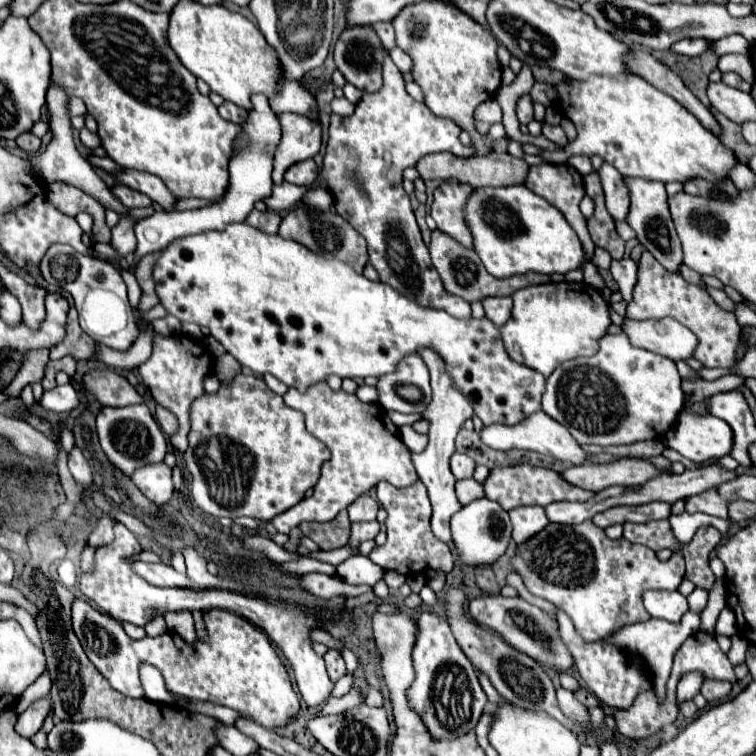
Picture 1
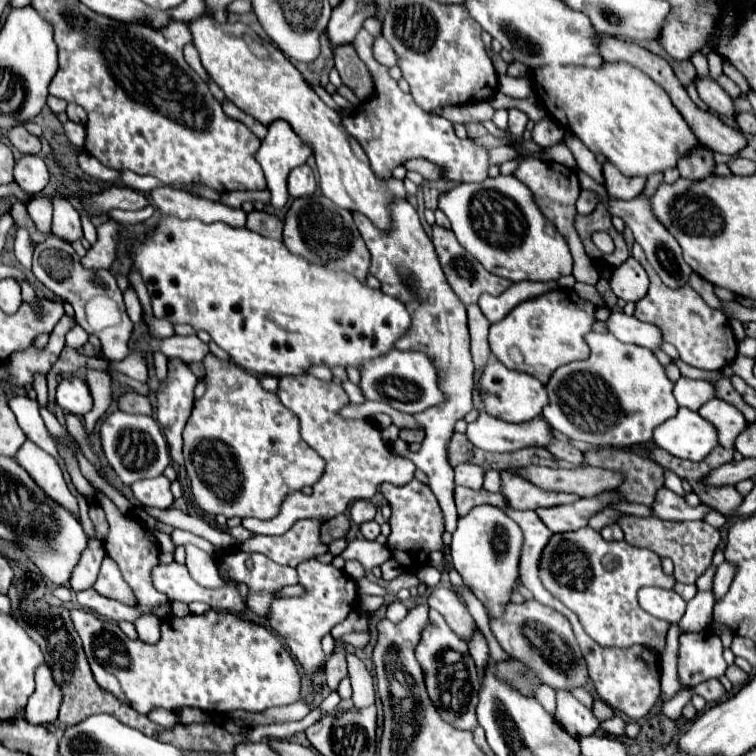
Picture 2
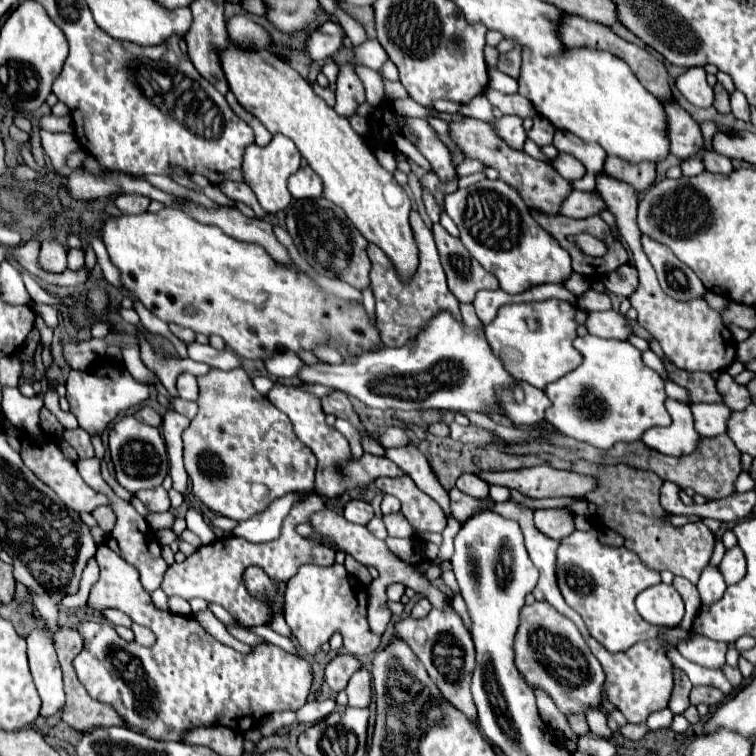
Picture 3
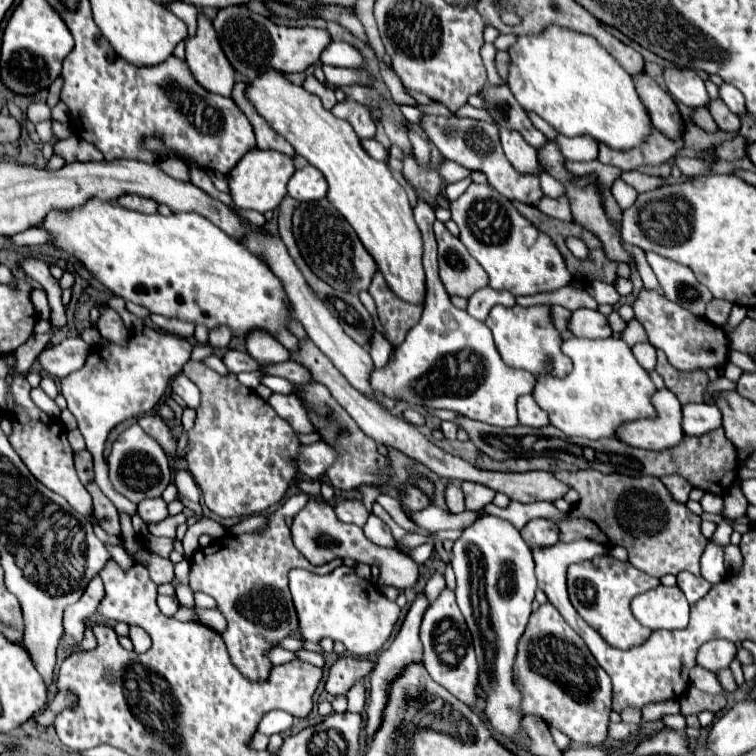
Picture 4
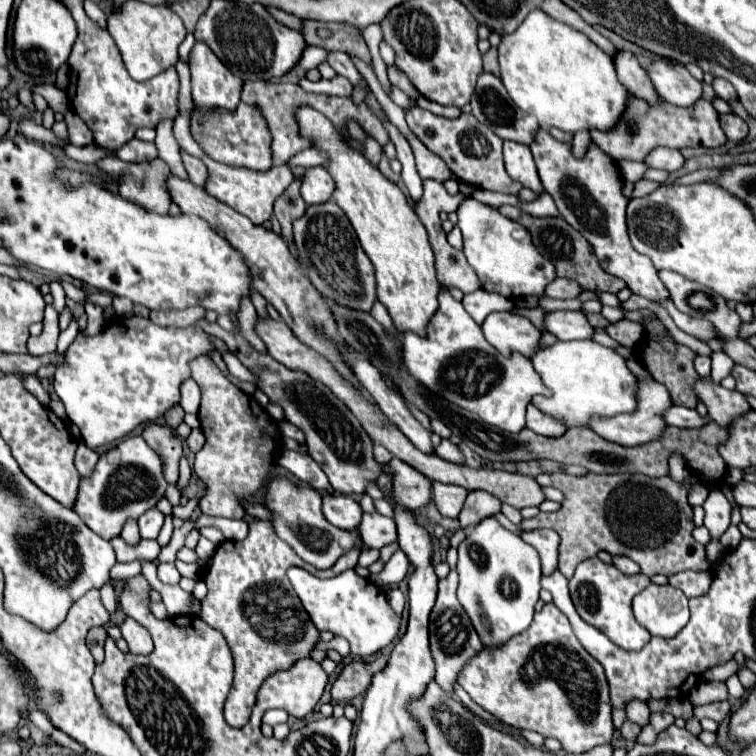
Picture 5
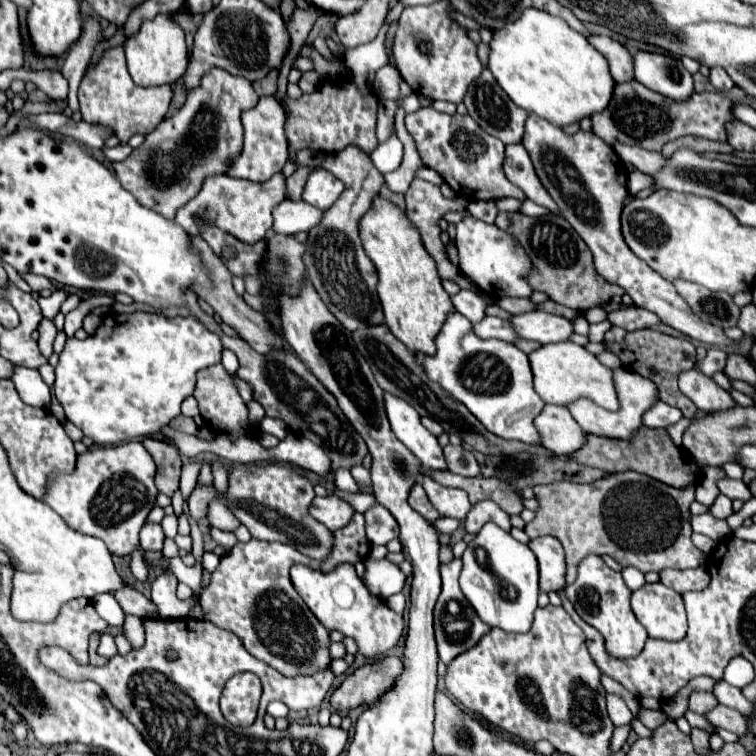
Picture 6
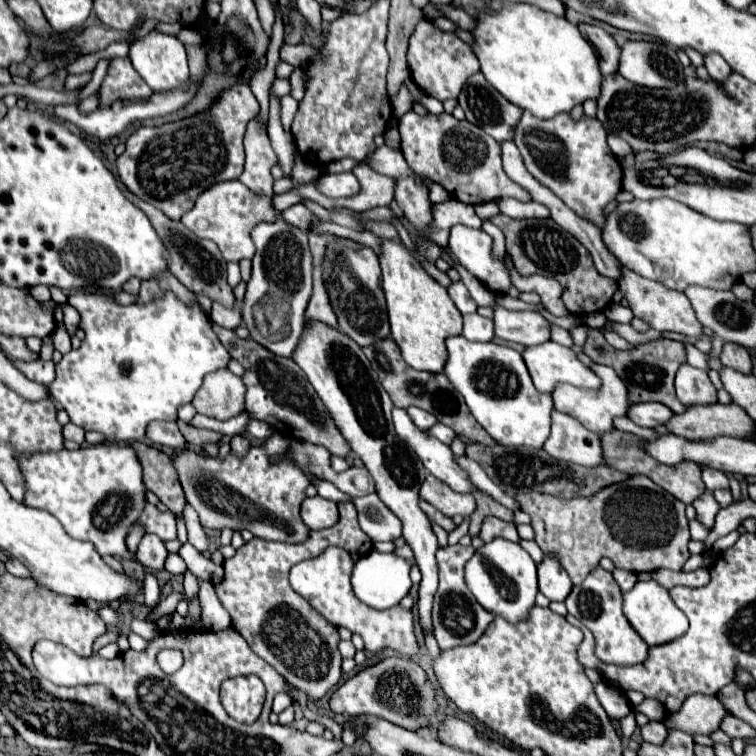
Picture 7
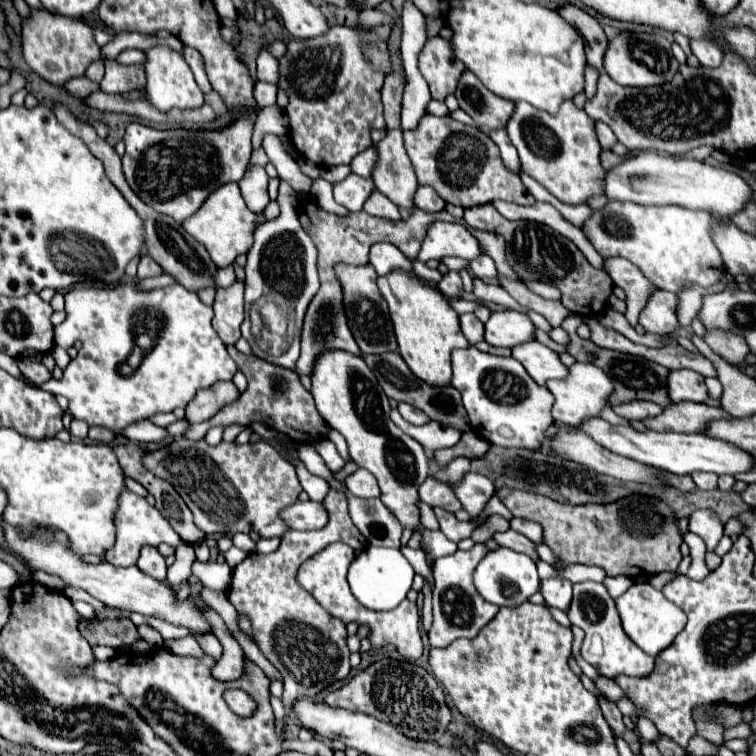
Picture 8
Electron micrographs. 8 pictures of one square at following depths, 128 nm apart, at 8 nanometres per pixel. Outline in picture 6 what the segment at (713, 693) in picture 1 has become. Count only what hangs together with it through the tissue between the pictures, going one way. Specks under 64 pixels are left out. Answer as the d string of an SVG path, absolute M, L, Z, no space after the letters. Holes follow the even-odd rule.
M718 704L718 706L712 708L710 712L706 712L704 718L706 718L712 726L730 730L730 732L734 732L734 734L738 734L738 736L742 736L742 734L746 732L746 720L744 720L744 716L742 716L738 710L732 710L732 708L728 708L728 706Z

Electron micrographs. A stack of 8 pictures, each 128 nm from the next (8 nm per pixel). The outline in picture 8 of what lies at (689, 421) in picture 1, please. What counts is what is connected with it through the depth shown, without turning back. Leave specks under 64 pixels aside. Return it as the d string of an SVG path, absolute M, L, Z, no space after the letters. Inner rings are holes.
M576 362L574 366L570 366L570 374L564 380L548 380L546 386L556 398L556 402L552 406L554 420L558 422L558 418L564 418L560 422L570 424L570 426L578 426L578 424L582 424L588 418L600 416L602 408L608 406L610 394L614 392L612 380L608 378L606 372L602 372L594 364L582 364L582 362Z

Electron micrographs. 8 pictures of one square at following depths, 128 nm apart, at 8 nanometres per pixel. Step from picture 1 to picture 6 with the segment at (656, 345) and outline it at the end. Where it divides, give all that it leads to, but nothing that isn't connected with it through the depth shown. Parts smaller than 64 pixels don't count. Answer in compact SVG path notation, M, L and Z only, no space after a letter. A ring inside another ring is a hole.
M542 310L512 316L510 322L516 328L520 338L536 340L542 344L564 342L564 340L570 340L570 336L574 334L574 326L568 318L542 312Z

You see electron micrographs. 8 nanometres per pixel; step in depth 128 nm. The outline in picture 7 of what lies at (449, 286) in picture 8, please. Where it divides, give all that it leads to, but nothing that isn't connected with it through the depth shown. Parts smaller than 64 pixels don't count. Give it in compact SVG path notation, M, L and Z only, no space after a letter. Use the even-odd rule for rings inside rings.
M454 282L450 288L448 288L448 294L452 298L452 302L456 304L456 308L460 310L460 314L474 314L476 312L476 302L472 300L470 292L466 290L466 286L462 282Z

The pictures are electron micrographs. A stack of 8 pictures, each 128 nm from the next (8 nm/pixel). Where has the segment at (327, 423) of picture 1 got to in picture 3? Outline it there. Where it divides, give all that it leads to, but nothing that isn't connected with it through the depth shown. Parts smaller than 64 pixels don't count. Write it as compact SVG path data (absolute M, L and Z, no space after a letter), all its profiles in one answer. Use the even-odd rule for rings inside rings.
M274 384L274 388L268 392L268 400L280 410L284 412L292 424L294 424L294 434L316 454L318 458L318 470L316 470L316 492L320 492L322 496L326 496L328 500L336 502L342 498L344 492L352 492L356 488L360 490L368 490L368 486L380 478L380 476L388 476L388 478L400 478L406 476L406 472L402 472L392 460L388 460L386 456L374 456L374 454L364 454L360 458L354 458L350 452L350 444L348 440L334 428L328 426L324 420L324 410L320 404L320 398L316 398L314 394L302 390L300 386L284 386L284 384ZM288 494L282 496L278 500L274 500L268 508L268 512L264 512L264 516L254 516L252 520L244 520L234 528L236 536L242 536L250 542L268 542L268 540L276 540L280 536L280 528L284 518L290 514L294 504L300 504L304 500L302 494Z

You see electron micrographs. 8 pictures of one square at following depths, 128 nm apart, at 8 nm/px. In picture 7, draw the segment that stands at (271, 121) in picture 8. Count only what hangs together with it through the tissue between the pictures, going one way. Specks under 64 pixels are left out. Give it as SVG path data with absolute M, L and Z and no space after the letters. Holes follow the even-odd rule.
M290 94L280 98L282 104L282 126L288 130L298 109L298 101L294 100Z

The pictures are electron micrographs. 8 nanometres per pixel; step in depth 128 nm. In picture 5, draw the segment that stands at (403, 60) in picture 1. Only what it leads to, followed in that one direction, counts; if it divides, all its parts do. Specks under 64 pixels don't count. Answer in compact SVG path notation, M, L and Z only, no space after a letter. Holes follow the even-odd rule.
M308 46L304 50L302 60L300 60L298 66L304 68L304 70L312 70L312 68L324 64L326 60L328 60L328 50L326 48L322 48L322 46Z

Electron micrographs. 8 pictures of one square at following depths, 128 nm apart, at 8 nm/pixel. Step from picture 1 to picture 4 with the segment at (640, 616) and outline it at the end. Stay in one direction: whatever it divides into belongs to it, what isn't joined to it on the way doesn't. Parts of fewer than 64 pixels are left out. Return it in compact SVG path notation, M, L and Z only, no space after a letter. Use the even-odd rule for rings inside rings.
M596 556L588 562L578 562L568 566L568 594L570 602L576 608L576 612L614 648L628 650L632 646L640 646L648 640L652 634L650 628L642 626L632 610L630 602L634 596L648 592L660 584L658 578L648 576L634 568L630 562L614 560L612 556ZM694 666L690 670L690 682L702 690L702 692L708 692L708 694L724 694L724 688L716 676L716 672L710 672L706 668L700 668L700 666Z

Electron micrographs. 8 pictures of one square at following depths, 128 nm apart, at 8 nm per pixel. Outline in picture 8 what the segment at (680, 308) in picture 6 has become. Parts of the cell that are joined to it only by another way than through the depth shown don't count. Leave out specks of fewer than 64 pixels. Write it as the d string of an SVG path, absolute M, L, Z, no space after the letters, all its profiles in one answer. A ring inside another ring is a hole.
M566 100L556 116L548 116L528 102L518 102L506 130L518 150L522 170L558 200L578 206L586 204L592 196L604 196L606 170L600 162L602 146L594 130L594 120L584 110L578 110L572 100ZM652 288L648 302L644 306L644 310L640 312L640 324L644 326L646 332L652 334L674 334L678 328L682 328L682 324L678 322L676 316L678 310L678 296L662 290L662 288Z

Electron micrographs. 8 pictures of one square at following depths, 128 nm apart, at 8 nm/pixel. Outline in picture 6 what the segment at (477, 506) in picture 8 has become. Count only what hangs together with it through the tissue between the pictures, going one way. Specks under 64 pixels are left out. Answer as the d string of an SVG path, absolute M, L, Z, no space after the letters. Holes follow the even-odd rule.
M384 392L384 406L394 434L404 442L404 446L422 462L426 468L444 470L446 462L442 456L442 448L420 422L420 414L400 396Z

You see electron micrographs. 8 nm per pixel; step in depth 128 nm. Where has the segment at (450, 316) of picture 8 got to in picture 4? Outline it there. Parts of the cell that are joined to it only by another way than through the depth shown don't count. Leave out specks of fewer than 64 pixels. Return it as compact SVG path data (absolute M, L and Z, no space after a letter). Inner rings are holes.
M260 72L256 80L246 82L246 98L256 112L284 136L296 154L304 156L318 168L328 182L330 204L356 230L360 242L376 260L388 286L406 302L420 304L424 300L426 276L422 268L422 238L412 216L406 190L394 180L390 168L366 154L354 128L326 110L318 96L290 82L284 72Z

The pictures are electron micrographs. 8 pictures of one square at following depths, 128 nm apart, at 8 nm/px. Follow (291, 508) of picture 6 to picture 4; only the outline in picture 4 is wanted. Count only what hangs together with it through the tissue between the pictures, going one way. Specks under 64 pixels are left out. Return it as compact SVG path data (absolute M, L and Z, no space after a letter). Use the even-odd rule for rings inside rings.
M310 498L308 504L294 516L292 522L292 540L296 544L296 548L312 562L312 564L326 564L332 558L352 558L356 562L364 562L368 566L378 566L380 568L380 576L378 576L378 590L384 592L384 588L394 586L394 588L410 588L418 582L418 564L400 554L396 548L384 548L384 546L376 546L372 544L366 536L364 530L356 524L346 524L340 522L332 510L332 506L324 500L324 498Z

